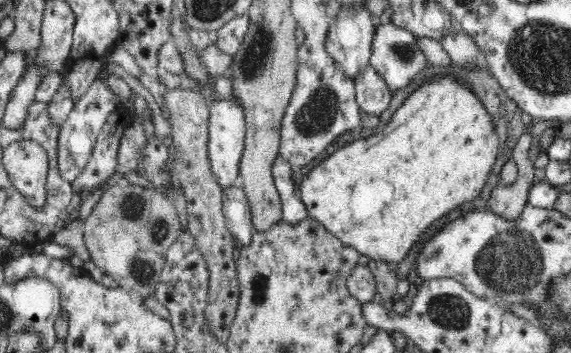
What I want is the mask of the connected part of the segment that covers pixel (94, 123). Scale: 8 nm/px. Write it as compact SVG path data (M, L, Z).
M96 79L89 90L74 104L74 108L61 124L58 133L57 163L62 178L72 182L87 165L96 142L98 131L110 116L111 110L119 108L121 99L113 94L104 79Z

